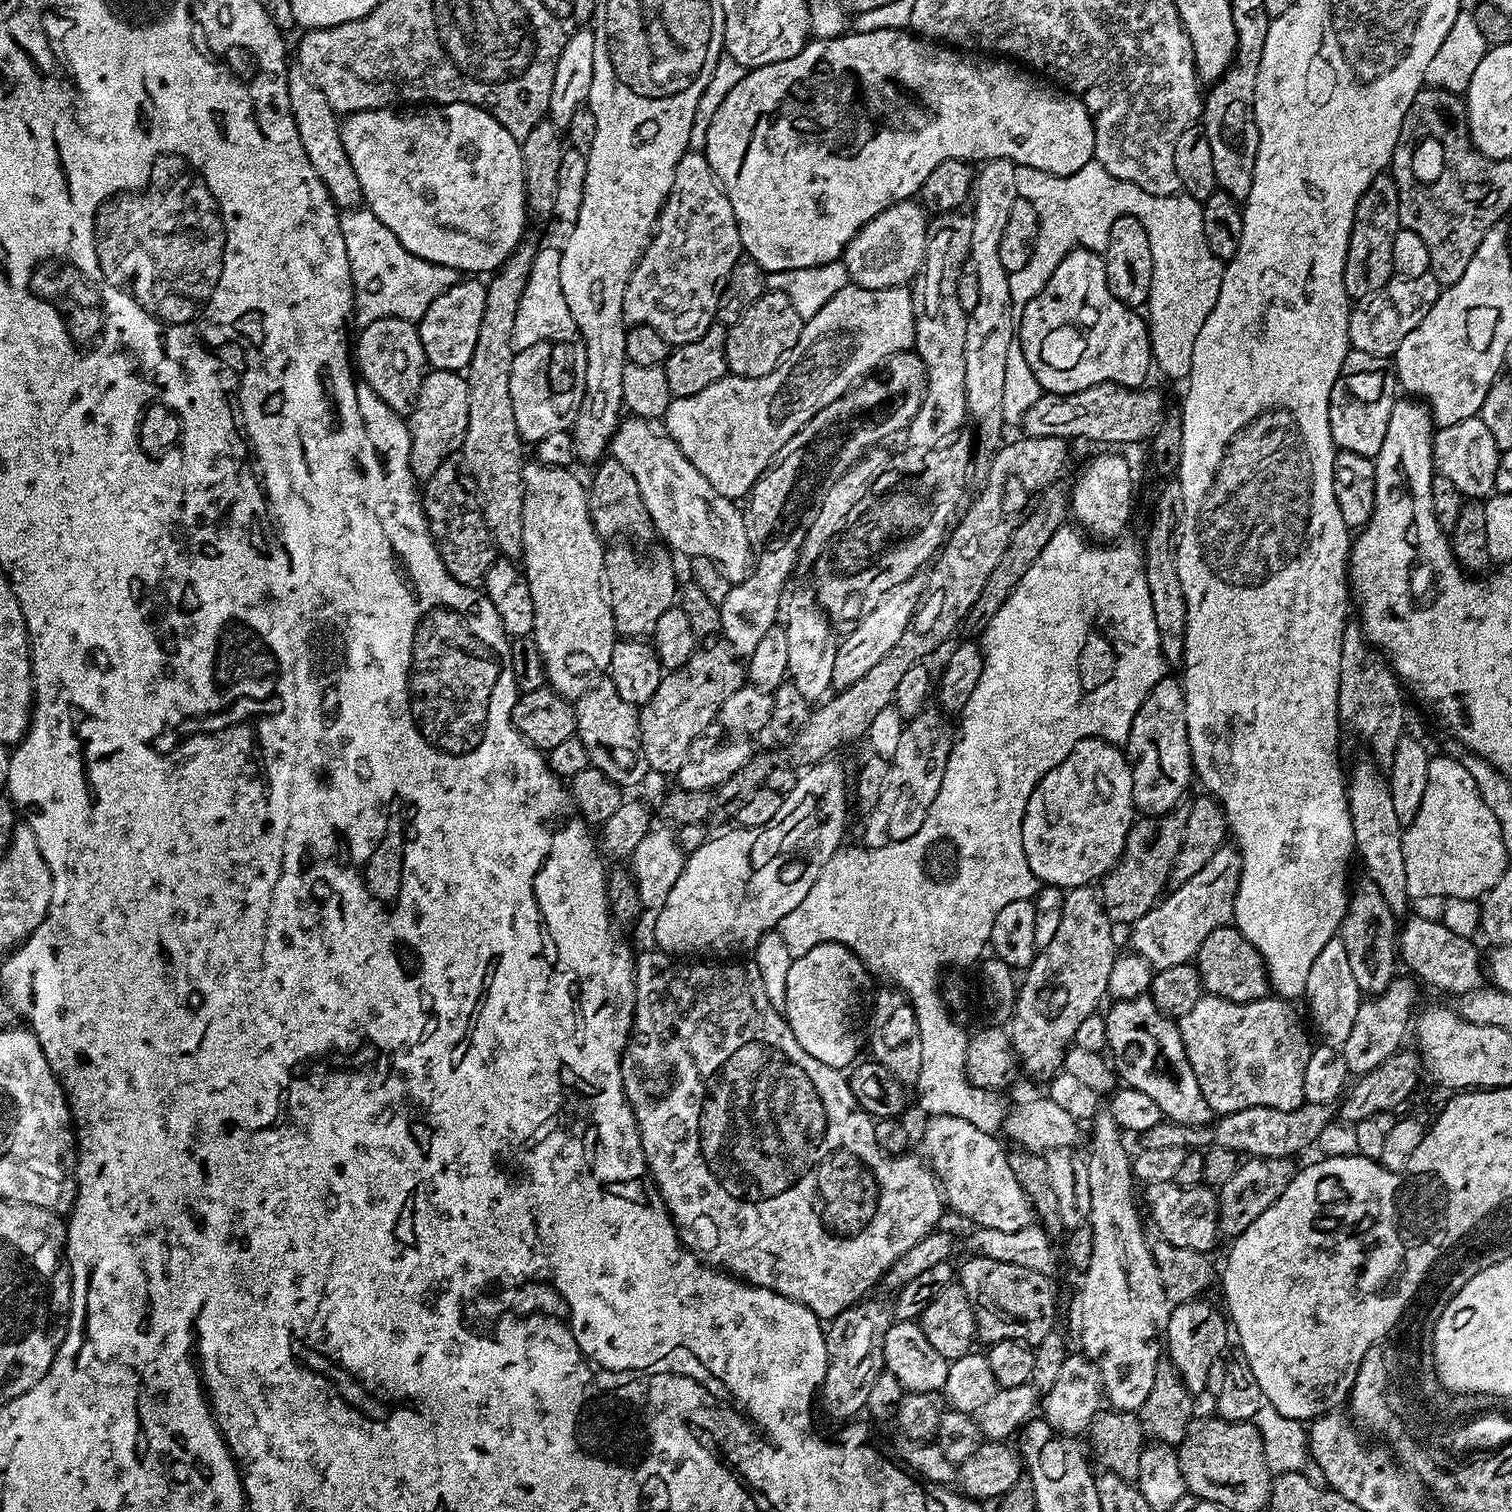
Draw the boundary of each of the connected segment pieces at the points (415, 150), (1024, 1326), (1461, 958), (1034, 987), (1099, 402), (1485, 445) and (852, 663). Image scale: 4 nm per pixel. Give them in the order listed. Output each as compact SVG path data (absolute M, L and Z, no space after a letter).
M433 103L431 106L420 106L417 112L400 112L404 110L397 110L395 107L391 108L371 108L365 112L350 112L343 117L340 125L340 133L342 134L342 144L346 146L346 154L350 158L350 166L354 166L354 174L358 174L358 183L362 186L362 194L364 195L364 204L368 211L372 212L378 218L378 222L382 222L382 226L386 226L394 234L394 238L398 238L398 242L402 242L402 246L406 246L406 250L410 250L410 254L414 254L418 258L426 258L435 264L442 266L450 266L456 269L460 274L480 274L476 272L488 272L487 274L495 273L496 269L503 264L504 259L516 249L517 246L525 239L524 223L530 220L530 213L528 210L528 195L526 194L526 186L524 185L524 163L520 157L520 140L515 136L511 136L506 130L506 126L502 126L496 119L486 111L485 108L479 108L473 104L437 104Z
M975 1254L958 1268L958 1283L972 1304L976 1315L976 1327L988 1342L1014 1340L1035 1346L1054 1331L1056 1320L1056 1296L1052 1293L1052 1280L1038 1270L1026 1270L1026 1266L1013 1266L1011 1262L994 1262Z
M1411 916L1403 921L1398 932L1398 956L1403 967L1405 964L1421 985L1429 984L1440 992L1453 992L1456 998L1482 987L1486 980L1486 968L1482 963L1482 952L1480 956L1475 942L1467 940L1463 931L1446 930L1439 919Z
M1092 886L1069 888L1064 894L1062 906L1062 922L1058 925L1053 940L1046 947L1039 949L1032 959L1032 965L1023 973L1016 993L1016 1006L1010 1020L1012 1048L1021 1069L1024 1068L1032 1076L1051 1077L1061 1071L1064 1054L1076 1039L1078 1026L1090 1014L1101 1007L1100 999L1108 996L1110 970L1114 970L1114 962L1118 955L1114 925L1104 913L1104 905L1100 903L1097 889Z
M1095 384L1081 392L1071 392L1069 396L1066 394L1058 394L1057 392L1049 392L1042 394L1038 398L1038 402L1034 402L1034 406L1030 406L1030 410L1026 410L1024 415L1024 422L1022 425L1023 431L1030 436L1057 436L1063 440L1075 442L1075 440L1093 440L1096 444L1104 444L1100 446L1116 446L1112 444L1136 444L1139 440L1147 441L1149 437L1155 433L1156 429L1160 426L1160 421L1165 415L1166 407L1164 408L1164 400L1155 392L1154 389L1148 388L1149 386L1141 386L1139 388L1123 388L1120 384Z
M1479 415L1440 428L1432 442L1435 471L1450 478L1450 482L1454 482L1454 486L1458 486L1458 490L1466 498L1487 498L1493 495L1501 453L1502 449L1497 444L1494 434Z
M923 575L911 576L902 586L894 586L890 594L886 594L872 609L855 621L852 633L839 641L836 657L834 658L834 674L832 675L832 687L843 690L854 686L866 674L870 674L873 666L878 666L894 646L898 646L898 638L906 634L906 626L911 622L912 616L920 607L920 601L926 591L926 580Z

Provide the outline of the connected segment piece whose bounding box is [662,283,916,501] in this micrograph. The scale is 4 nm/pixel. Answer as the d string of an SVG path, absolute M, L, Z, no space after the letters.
M849 283L814 314L805 320L800 335L802 343L794 345L784 359L768 376L746 378L725 374L718 382L706 386L698 394L677 396L672 399L662 418L662 428L672 441L686 454L690 462L706 477L706 482L726 498L739 501L751 493L756 481L768 471L770 465L783 453L784 448L830 402L842 398L865 376L876 371L887 356L909 351L916 342L916 323L912 293L907 287L870 290Z

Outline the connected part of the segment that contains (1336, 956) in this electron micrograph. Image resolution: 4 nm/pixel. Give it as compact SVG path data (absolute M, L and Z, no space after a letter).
M1339 938L1326 942L1326 946L1322 946L1322 954L1314 958L1314 966L1310 966L1310 975L1306 978L1303 999L1308 1000L1308 1012L1312 1015L1312 1024L1320 1035L1319 1039L1334 1049L1343 1049L1346 1037L1354 1027L1362 993L1358 982L1354 982L1350 962L1346 959L1346 946Z

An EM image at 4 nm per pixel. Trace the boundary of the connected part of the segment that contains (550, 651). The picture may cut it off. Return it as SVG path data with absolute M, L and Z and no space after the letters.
M539 462L525 463L522 502L522 571L530 586L530 598L534 598L531 636L536 639L538 654L542 654L547 687L573 702L579 700L587 688L607 673L618 639L612 608L608 605L606 589L602 583L606 548L591 520L588 509L589 489L585 481L580 481L574 473L567 468L555 468Z

